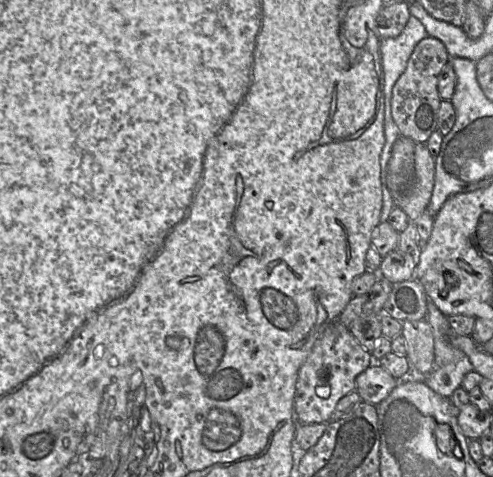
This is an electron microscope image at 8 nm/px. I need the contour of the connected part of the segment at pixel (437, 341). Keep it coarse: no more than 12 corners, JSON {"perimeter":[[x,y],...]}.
{"perimeter":[[429,299],[426,320],[434,337],[433,369],[423,381],[450,398],[474,371],[450,344],[448,317]]}

